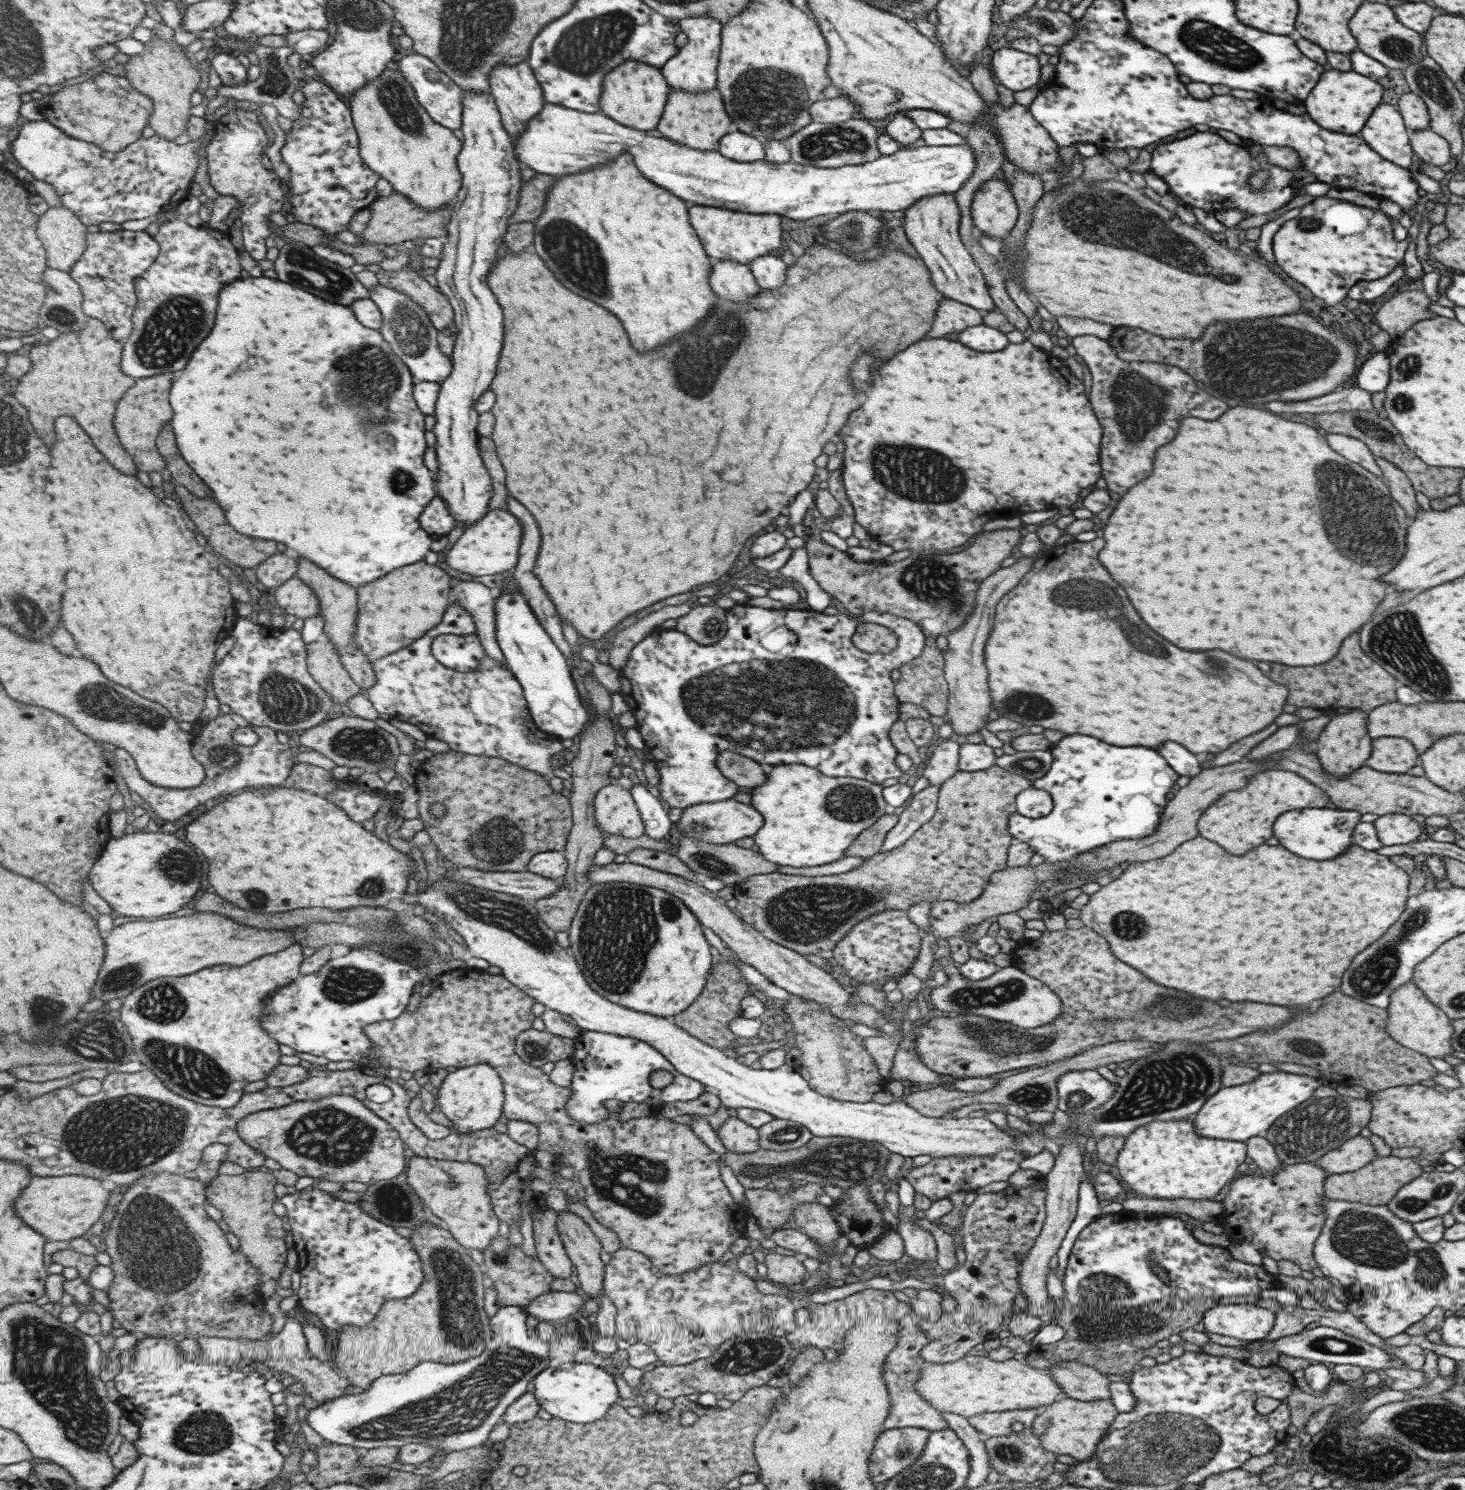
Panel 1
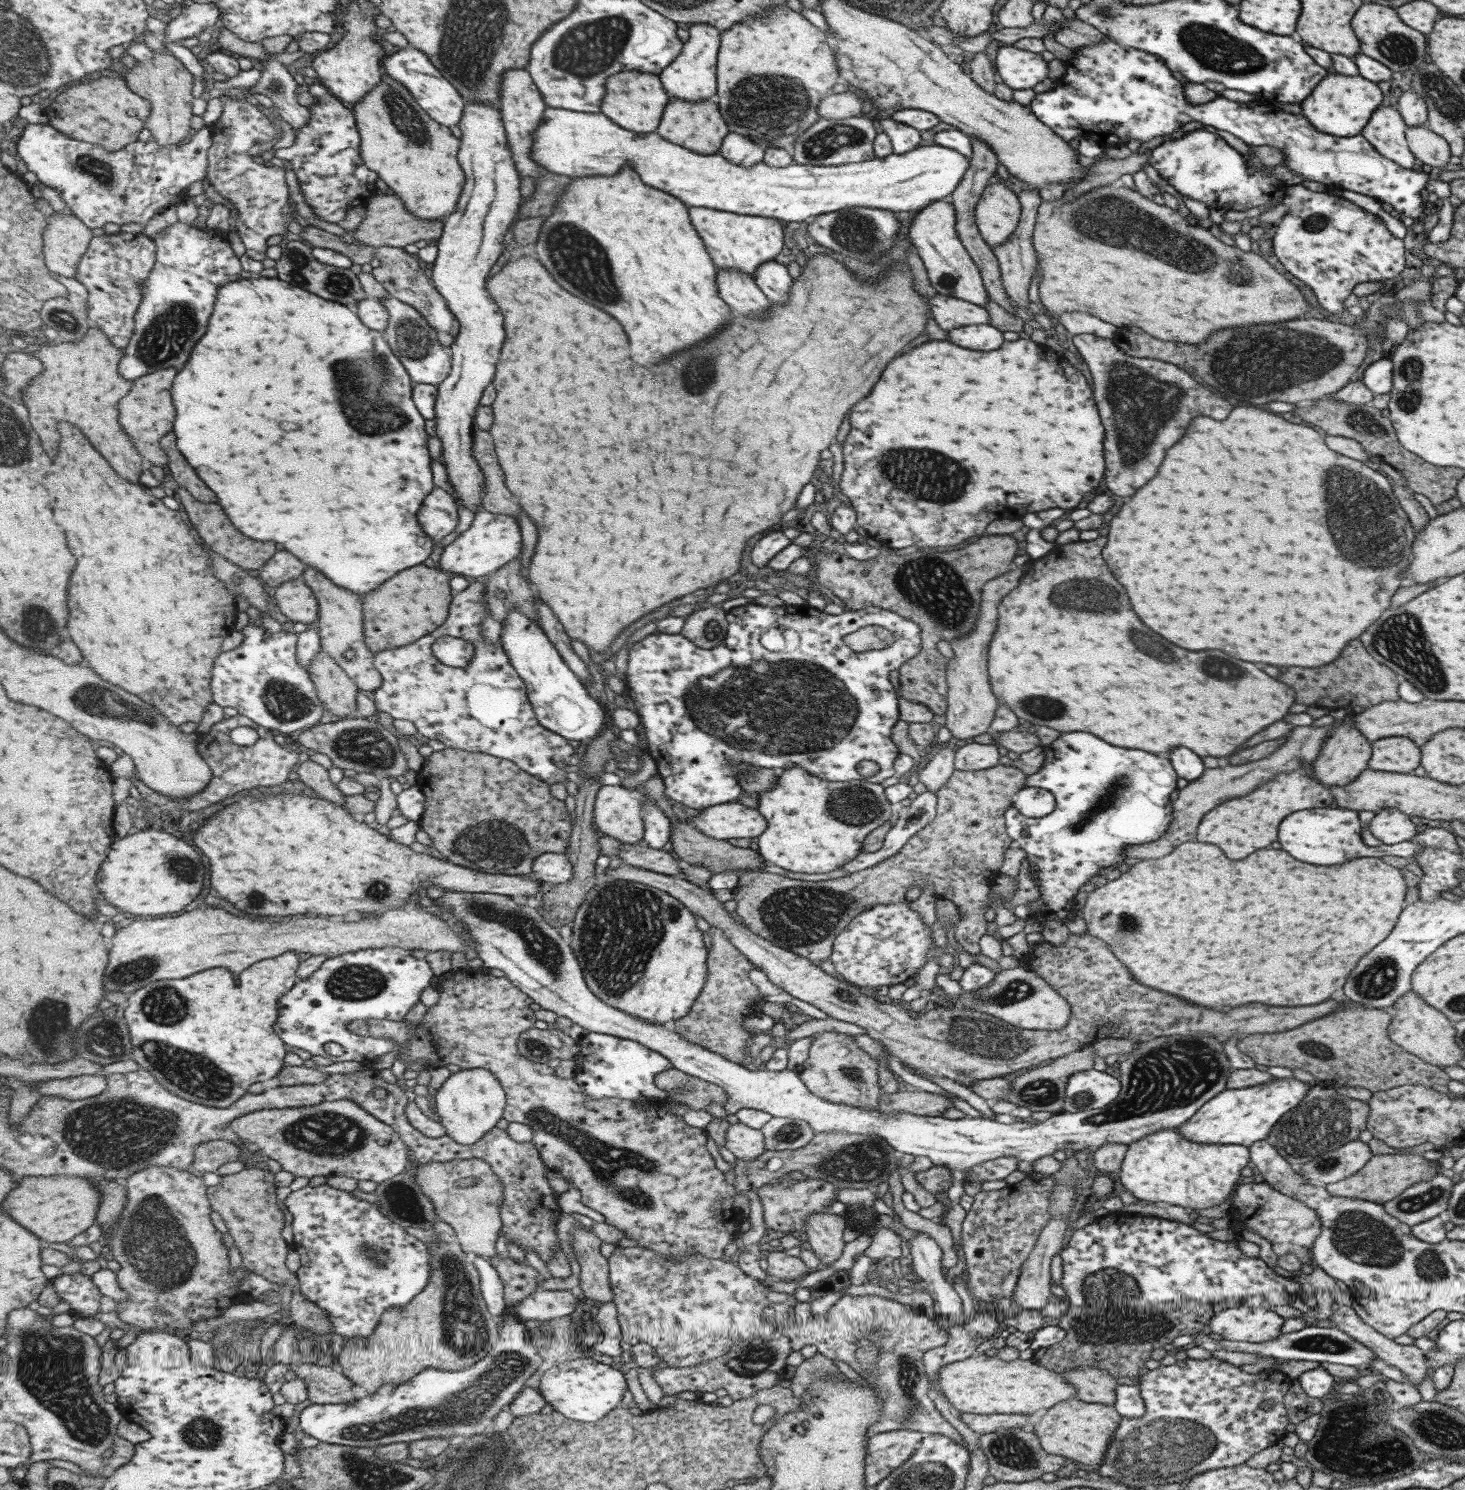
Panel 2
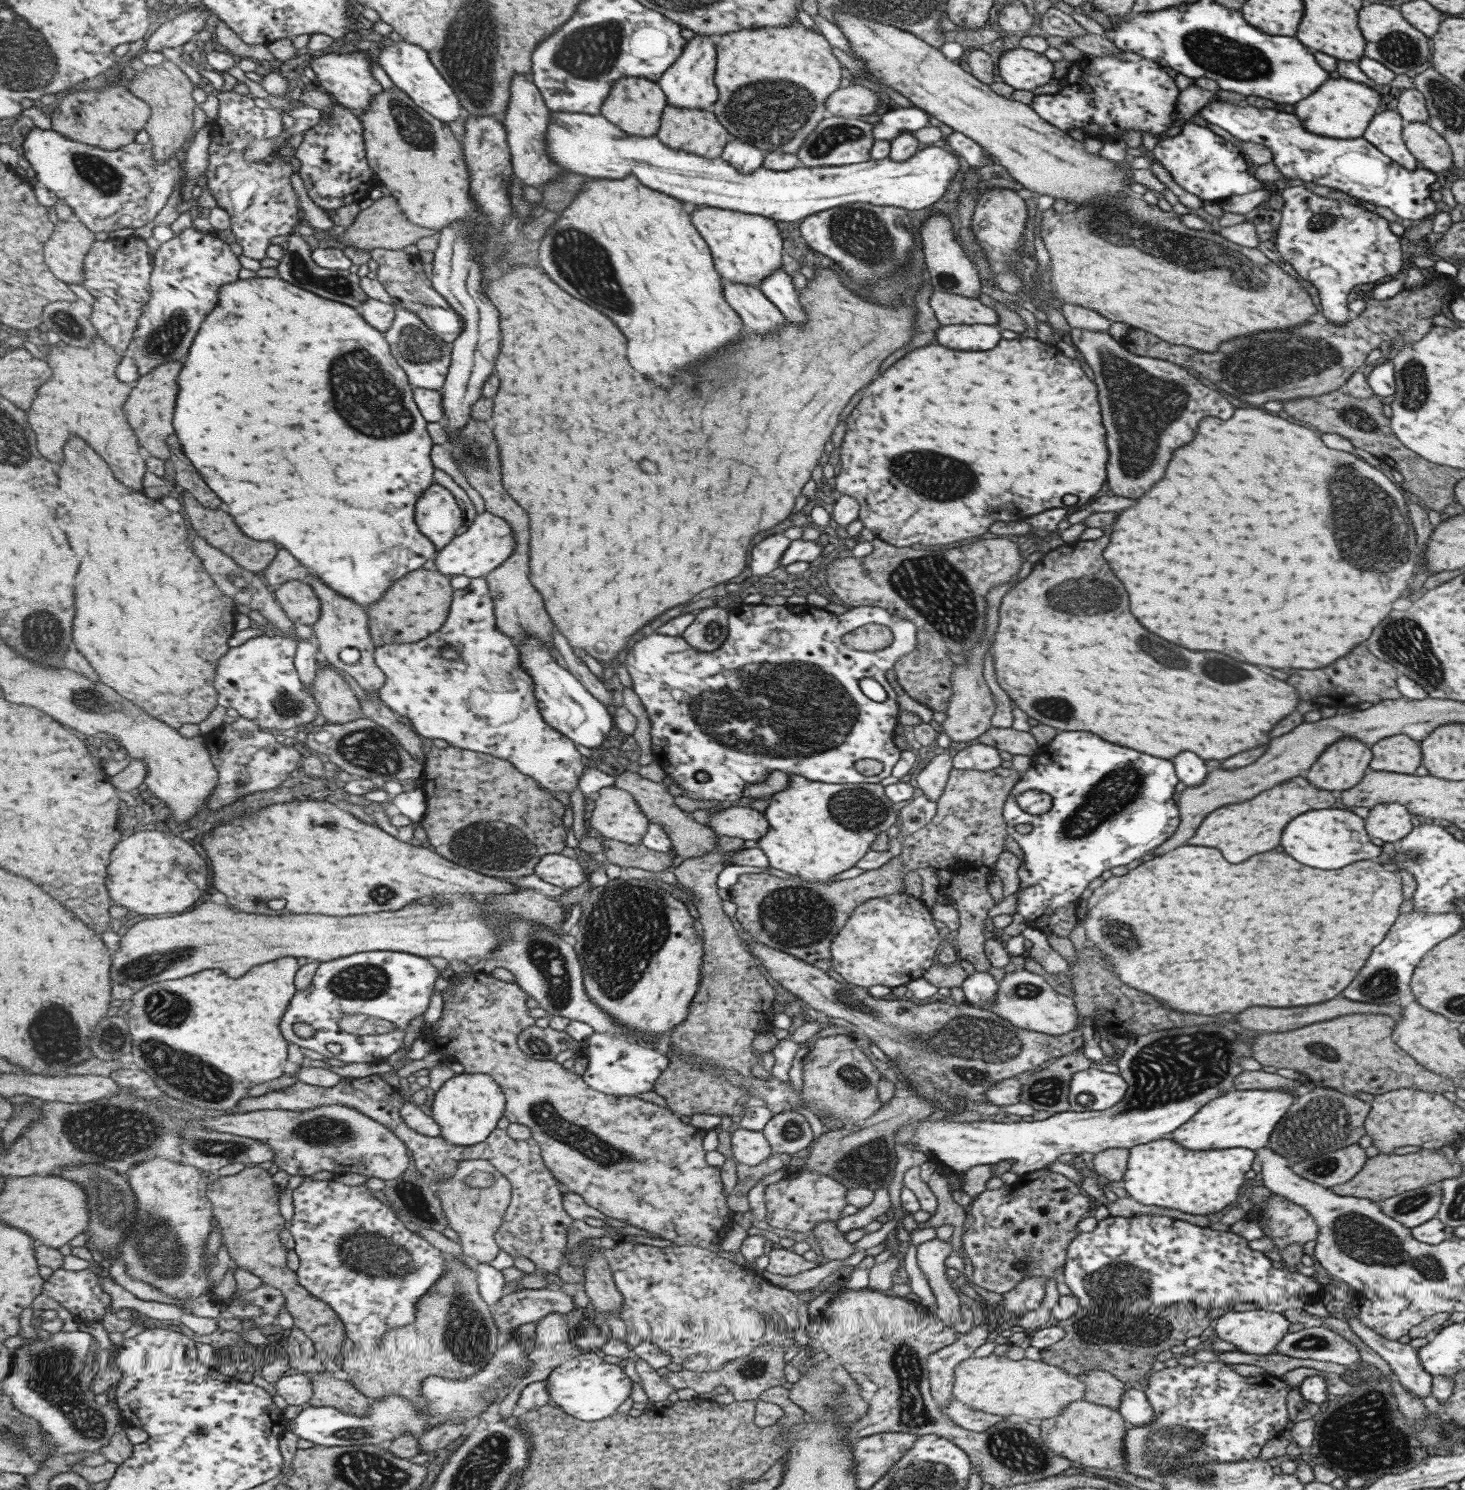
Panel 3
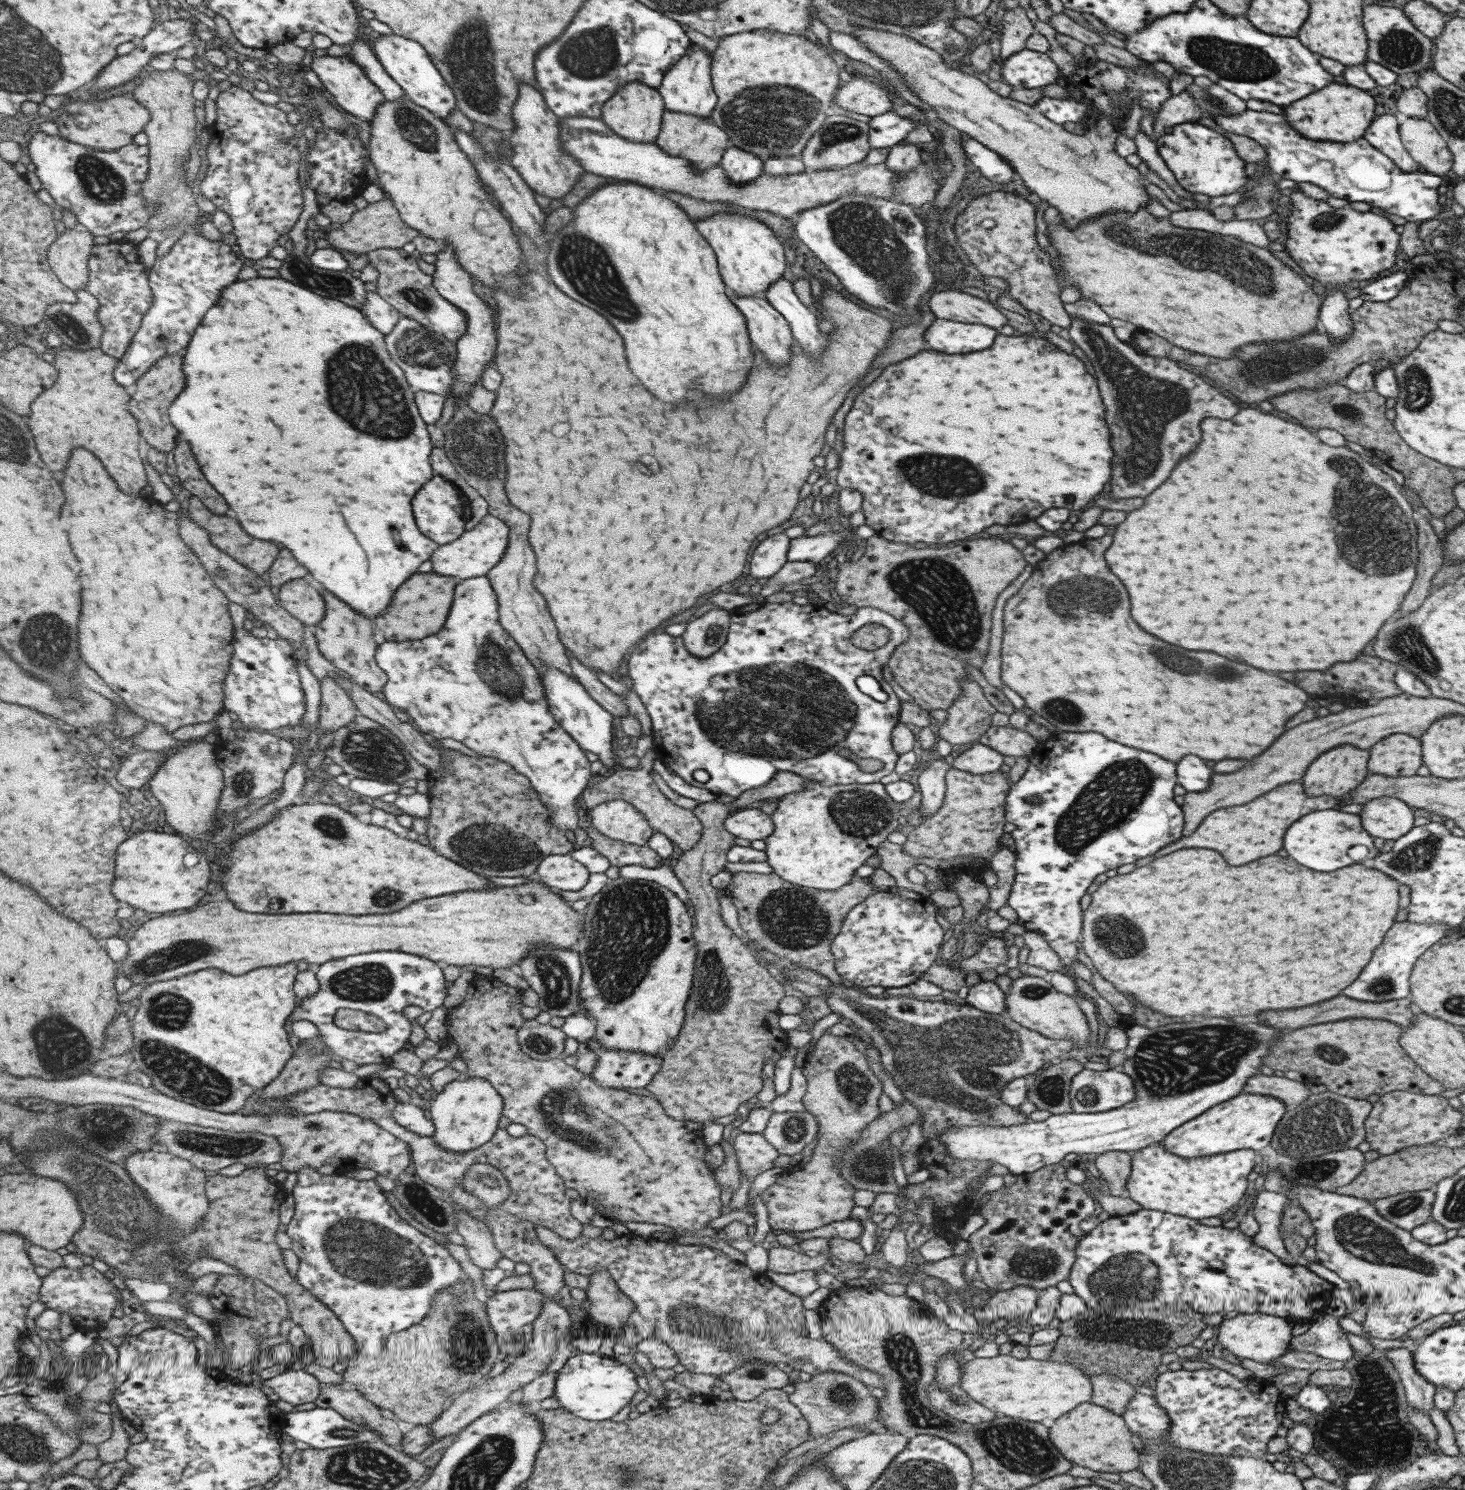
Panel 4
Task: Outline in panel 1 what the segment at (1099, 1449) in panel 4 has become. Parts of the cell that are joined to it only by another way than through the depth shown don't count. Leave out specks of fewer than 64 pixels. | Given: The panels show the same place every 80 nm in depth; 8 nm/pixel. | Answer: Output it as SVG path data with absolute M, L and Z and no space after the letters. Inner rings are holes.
M1059 1398L1048 1404L1041 1414L1033 1420L1029 1432L1035 1435L1043 1450L1058 1454L1067 1454L1076 1461L1090 1459L1095 1448L1101 1442L1103 1434L1107 1430L1118 1412L1109 1399L1093 1399L1081 1402L1072 1398Z

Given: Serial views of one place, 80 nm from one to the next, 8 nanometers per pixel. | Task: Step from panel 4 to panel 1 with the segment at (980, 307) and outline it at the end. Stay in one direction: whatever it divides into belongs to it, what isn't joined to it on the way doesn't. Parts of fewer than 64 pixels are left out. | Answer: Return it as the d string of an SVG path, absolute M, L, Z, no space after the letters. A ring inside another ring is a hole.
M941 300L937 306L937 312L935 312L933 328L931 328L931 332L926 333L926 336L939 338L945 334L961 332L963 328L981 324L982 315L983 312L971 307L967 308L965 304L957 304L953 300Z

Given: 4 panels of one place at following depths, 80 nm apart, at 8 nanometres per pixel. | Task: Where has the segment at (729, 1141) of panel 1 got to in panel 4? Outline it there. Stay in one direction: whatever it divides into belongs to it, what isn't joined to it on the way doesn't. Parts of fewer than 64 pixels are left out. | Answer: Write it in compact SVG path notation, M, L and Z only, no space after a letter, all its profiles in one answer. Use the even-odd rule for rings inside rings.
M735 1131L733 1150L740 1174L751 1183L758 1174L773 1168L778 1152L765 1140L762 1133Z

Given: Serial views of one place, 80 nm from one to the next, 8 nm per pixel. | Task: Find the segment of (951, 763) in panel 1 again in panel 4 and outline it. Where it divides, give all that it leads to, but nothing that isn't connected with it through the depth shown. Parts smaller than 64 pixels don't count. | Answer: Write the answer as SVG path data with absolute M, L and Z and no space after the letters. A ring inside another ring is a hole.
M945 759L935 760L916 773L917 790L921 793L921 820L931 818L942 805L945 792L945 773L950 769Z

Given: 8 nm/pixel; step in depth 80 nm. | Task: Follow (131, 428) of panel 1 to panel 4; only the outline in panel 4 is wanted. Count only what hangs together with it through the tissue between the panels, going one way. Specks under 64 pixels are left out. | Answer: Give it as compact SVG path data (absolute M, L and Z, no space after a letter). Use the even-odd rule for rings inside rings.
M183 354L177 356L164 356L150 371L138 380L137 386L131 392L130 411L134 413L134 417L138 420L140 432L144 440L160 452L171 452L175 448L175 438L179 436L179 430L171 424L169 418L169 406L177 400L177 396L183 392L185 388L185 372L183 372Z

